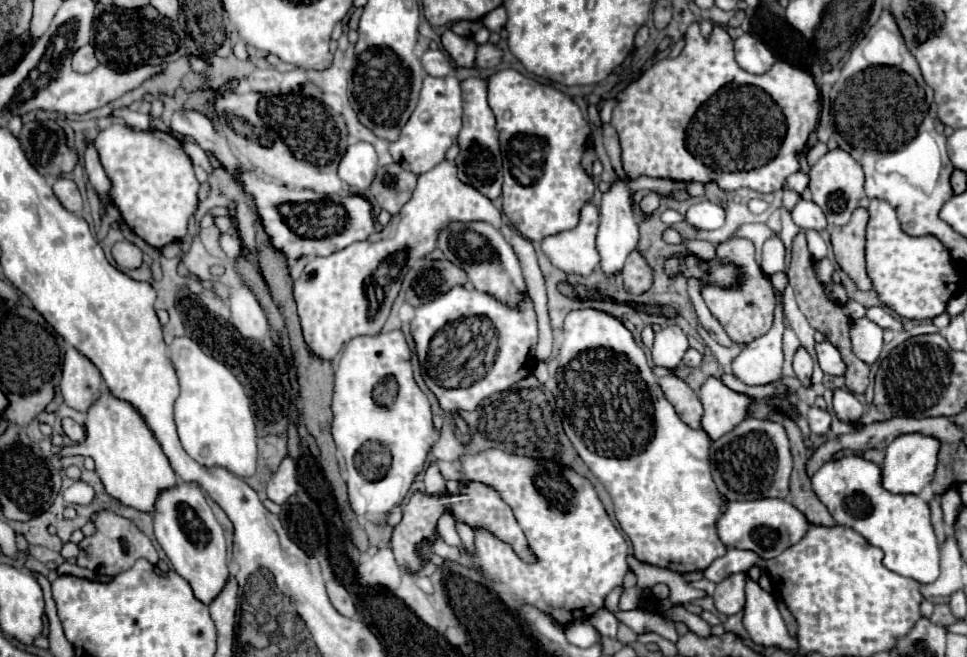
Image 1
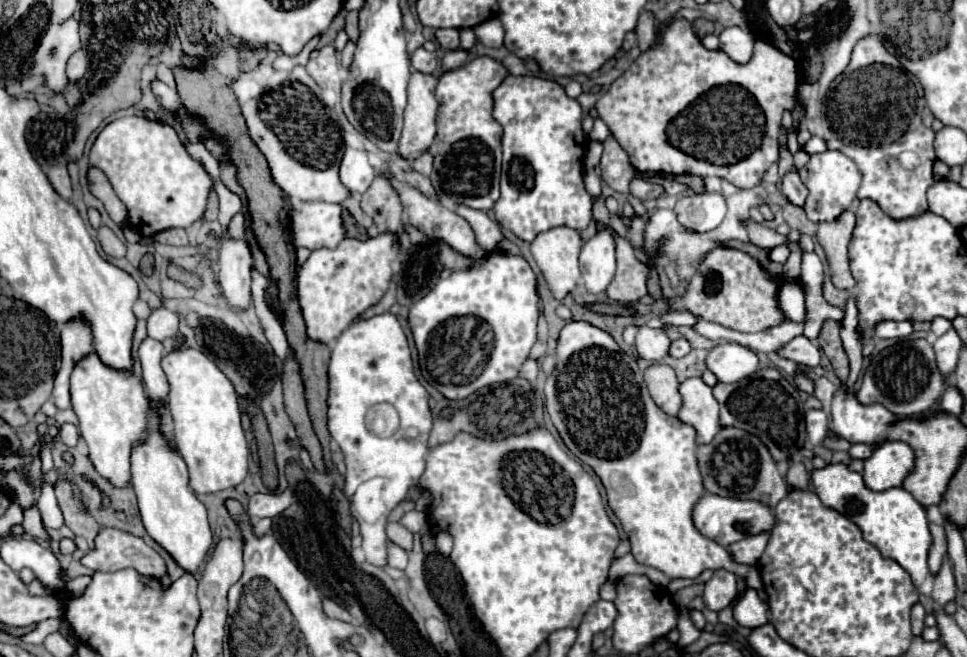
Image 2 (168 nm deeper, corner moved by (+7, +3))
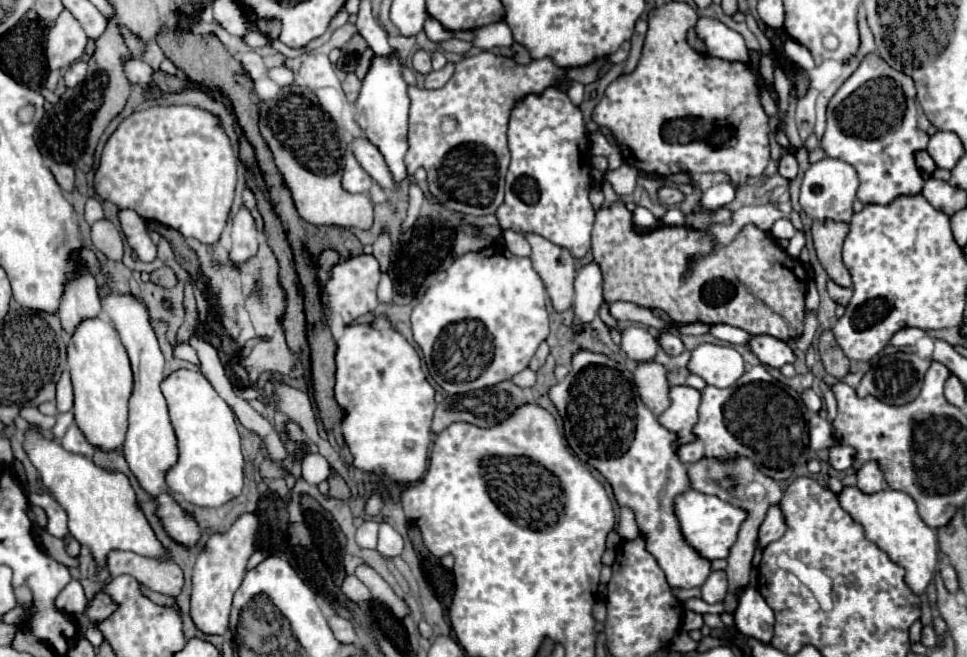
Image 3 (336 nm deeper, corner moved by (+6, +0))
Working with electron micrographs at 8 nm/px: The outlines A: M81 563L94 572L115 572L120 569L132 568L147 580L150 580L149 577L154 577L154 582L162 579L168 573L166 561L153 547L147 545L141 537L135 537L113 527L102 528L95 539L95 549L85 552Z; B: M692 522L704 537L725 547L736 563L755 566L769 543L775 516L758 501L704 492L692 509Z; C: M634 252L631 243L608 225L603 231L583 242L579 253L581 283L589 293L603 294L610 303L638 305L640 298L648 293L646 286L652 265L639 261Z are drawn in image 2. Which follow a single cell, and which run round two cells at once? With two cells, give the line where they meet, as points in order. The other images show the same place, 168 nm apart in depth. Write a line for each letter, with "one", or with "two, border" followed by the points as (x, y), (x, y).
A: one
B: two, border (770, 532), (761, 530), (752, 533), (734, 542), (727, 549)
C: two, border (612, 229), (610, 232), (614, 241), (615, 271), (611, 281), (605, 288), (604, 294)

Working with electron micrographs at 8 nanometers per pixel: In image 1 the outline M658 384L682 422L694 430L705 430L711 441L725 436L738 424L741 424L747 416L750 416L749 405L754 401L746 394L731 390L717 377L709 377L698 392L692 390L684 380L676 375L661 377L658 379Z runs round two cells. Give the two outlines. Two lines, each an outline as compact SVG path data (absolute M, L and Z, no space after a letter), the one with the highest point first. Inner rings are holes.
M676 375L661 377L658 379L658 384L682 422L694 430L702 429L701 420L704 410L698 393Z
M709 377L697 393L704 410L702 429L711 441L725 436L750 416L749 405L754 399L731 390L720 378Z

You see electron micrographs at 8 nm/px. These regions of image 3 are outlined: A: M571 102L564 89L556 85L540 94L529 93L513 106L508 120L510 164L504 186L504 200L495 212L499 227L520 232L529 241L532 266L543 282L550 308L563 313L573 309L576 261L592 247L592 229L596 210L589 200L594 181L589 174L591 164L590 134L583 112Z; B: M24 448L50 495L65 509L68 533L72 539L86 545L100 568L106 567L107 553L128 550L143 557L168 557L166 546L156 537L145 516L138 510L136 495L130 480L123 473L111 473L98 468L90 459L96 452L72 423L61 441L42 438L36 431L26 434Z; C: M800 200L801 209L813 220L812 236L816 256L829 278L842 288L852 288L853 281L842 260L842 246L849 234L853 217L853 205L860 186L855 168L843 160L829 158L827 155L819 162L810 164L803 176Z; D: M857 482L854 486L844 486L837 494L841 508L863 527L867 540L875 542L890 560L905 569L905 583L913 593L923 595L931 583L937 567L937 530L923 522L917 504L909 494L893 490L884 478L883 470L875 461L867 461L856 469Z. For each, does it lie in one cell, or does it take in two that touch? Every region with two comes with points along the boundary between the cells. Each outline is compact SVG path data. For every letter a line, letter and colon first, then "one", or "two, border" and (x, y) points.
A: two, border (524, 235), (527, 232), (538, 233), (553, 243), (564, 247), (576, 259)
B: two, border (60, 441), (59, 443), (68, 451), (79, 453), (89, 458)
C: two, border (813, 221), (830, 218), (849, 223)
D: two, border (856, 484), (865, 493), (871, 494), (875, 491), (887, 489), (889, 486)

